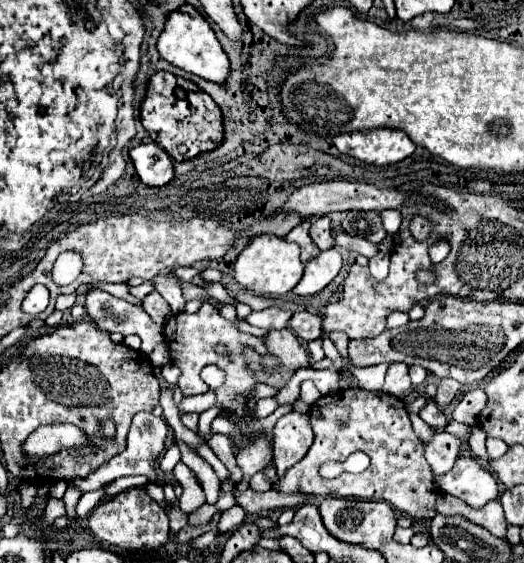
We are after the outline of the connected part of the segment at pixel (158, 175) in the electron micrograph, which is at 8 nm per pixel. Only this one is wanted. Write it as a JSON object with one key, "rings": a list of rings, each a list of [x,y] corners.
{"rings":[[[154,142],[138,144],[128,150],[134,168],[140,176],[140,180],[148,186],[164,186],[174,176],[174,166],[170,156]]]}

